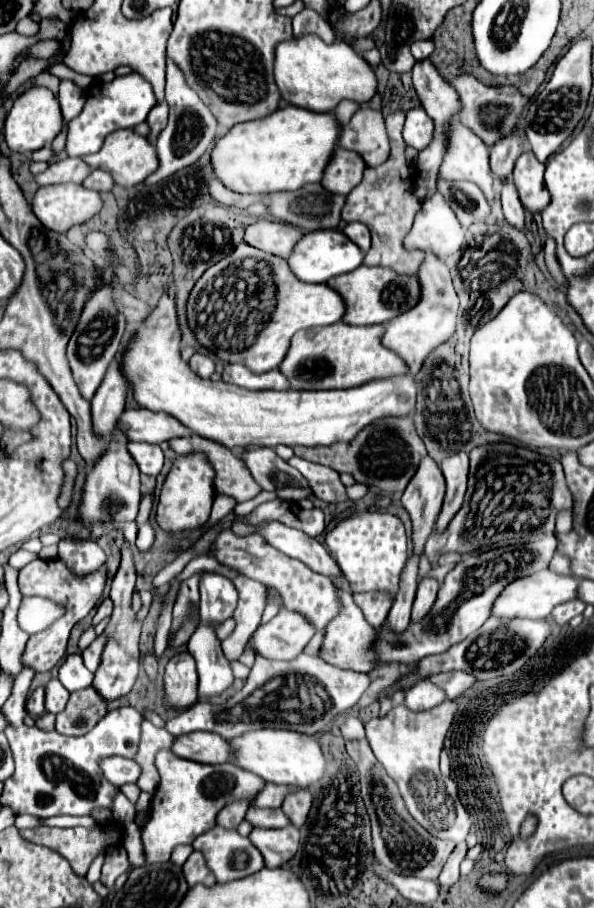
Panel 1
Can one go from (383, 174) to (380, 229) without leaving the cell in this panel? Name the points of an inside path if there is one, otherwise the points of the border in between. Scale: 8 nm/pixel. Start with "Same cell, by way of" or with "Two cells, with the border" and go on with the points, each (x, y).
Same cell, by way of (393, 207)

